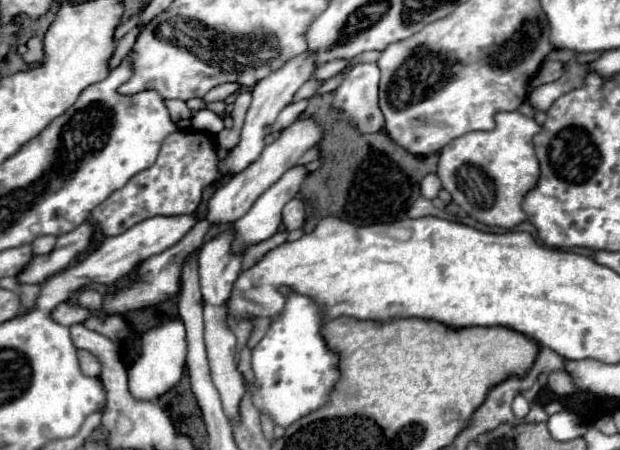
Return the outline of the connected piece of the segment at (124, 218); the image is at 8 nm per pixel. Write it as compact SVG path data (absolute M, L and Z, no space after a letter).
M188 130L172 132L162 142L158 160L152 168L138 172L130 182L108 196L100 206L92 210L92 220L100 226L104 236L118 236L134 224L154 216L180 216L194 214L202 204L202 192L206 186L220 180L216 136L210 132Z

